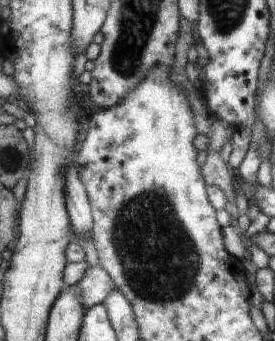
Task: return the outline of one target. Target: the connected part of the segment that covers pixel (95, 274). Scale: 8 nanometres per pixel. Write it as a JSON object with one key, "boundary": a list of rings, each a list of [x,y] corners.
{"boundary":[[[90,266],[84,280],[77,286],[82,290],[82,298],[85,299],[87,308],[102,304],[108,294],[117,289],[110,275],[100,266]]]}

